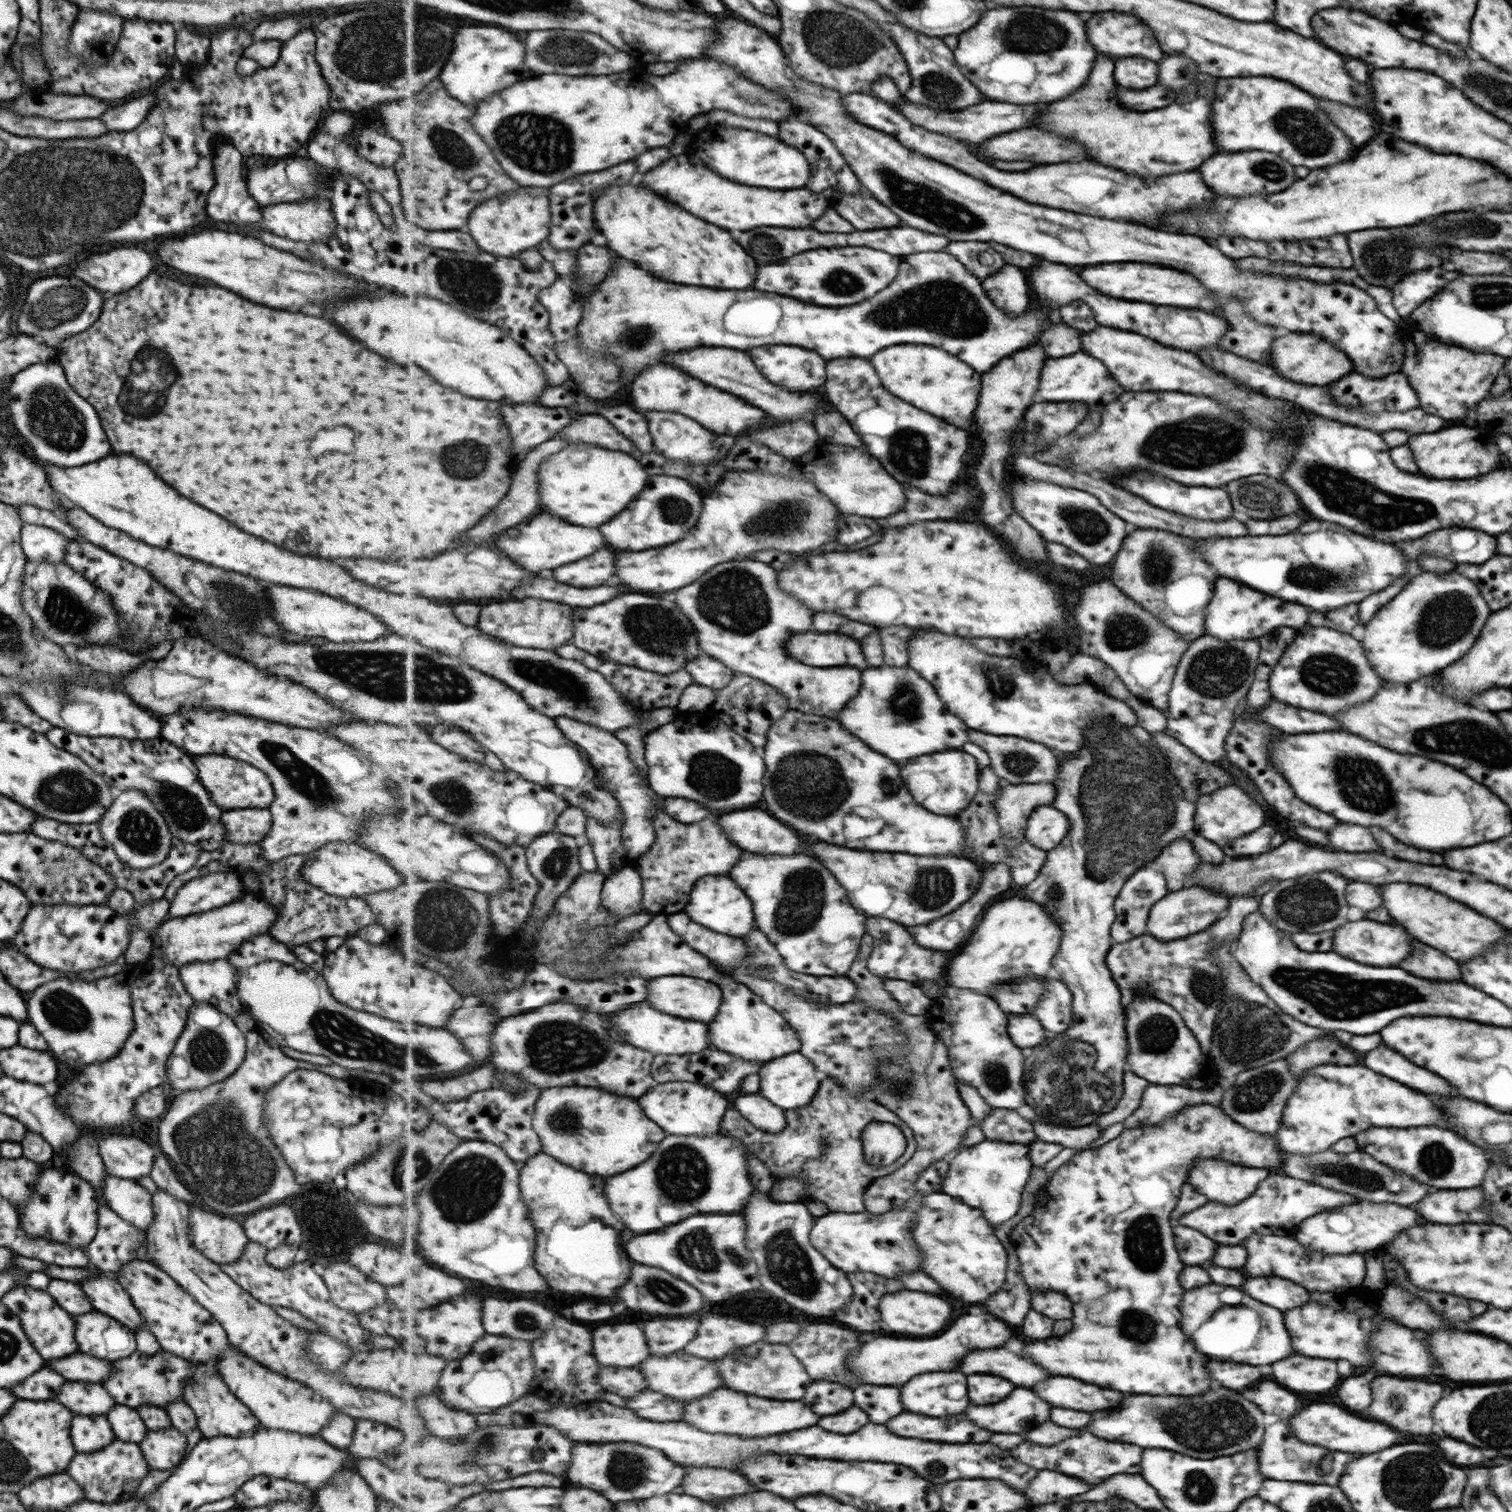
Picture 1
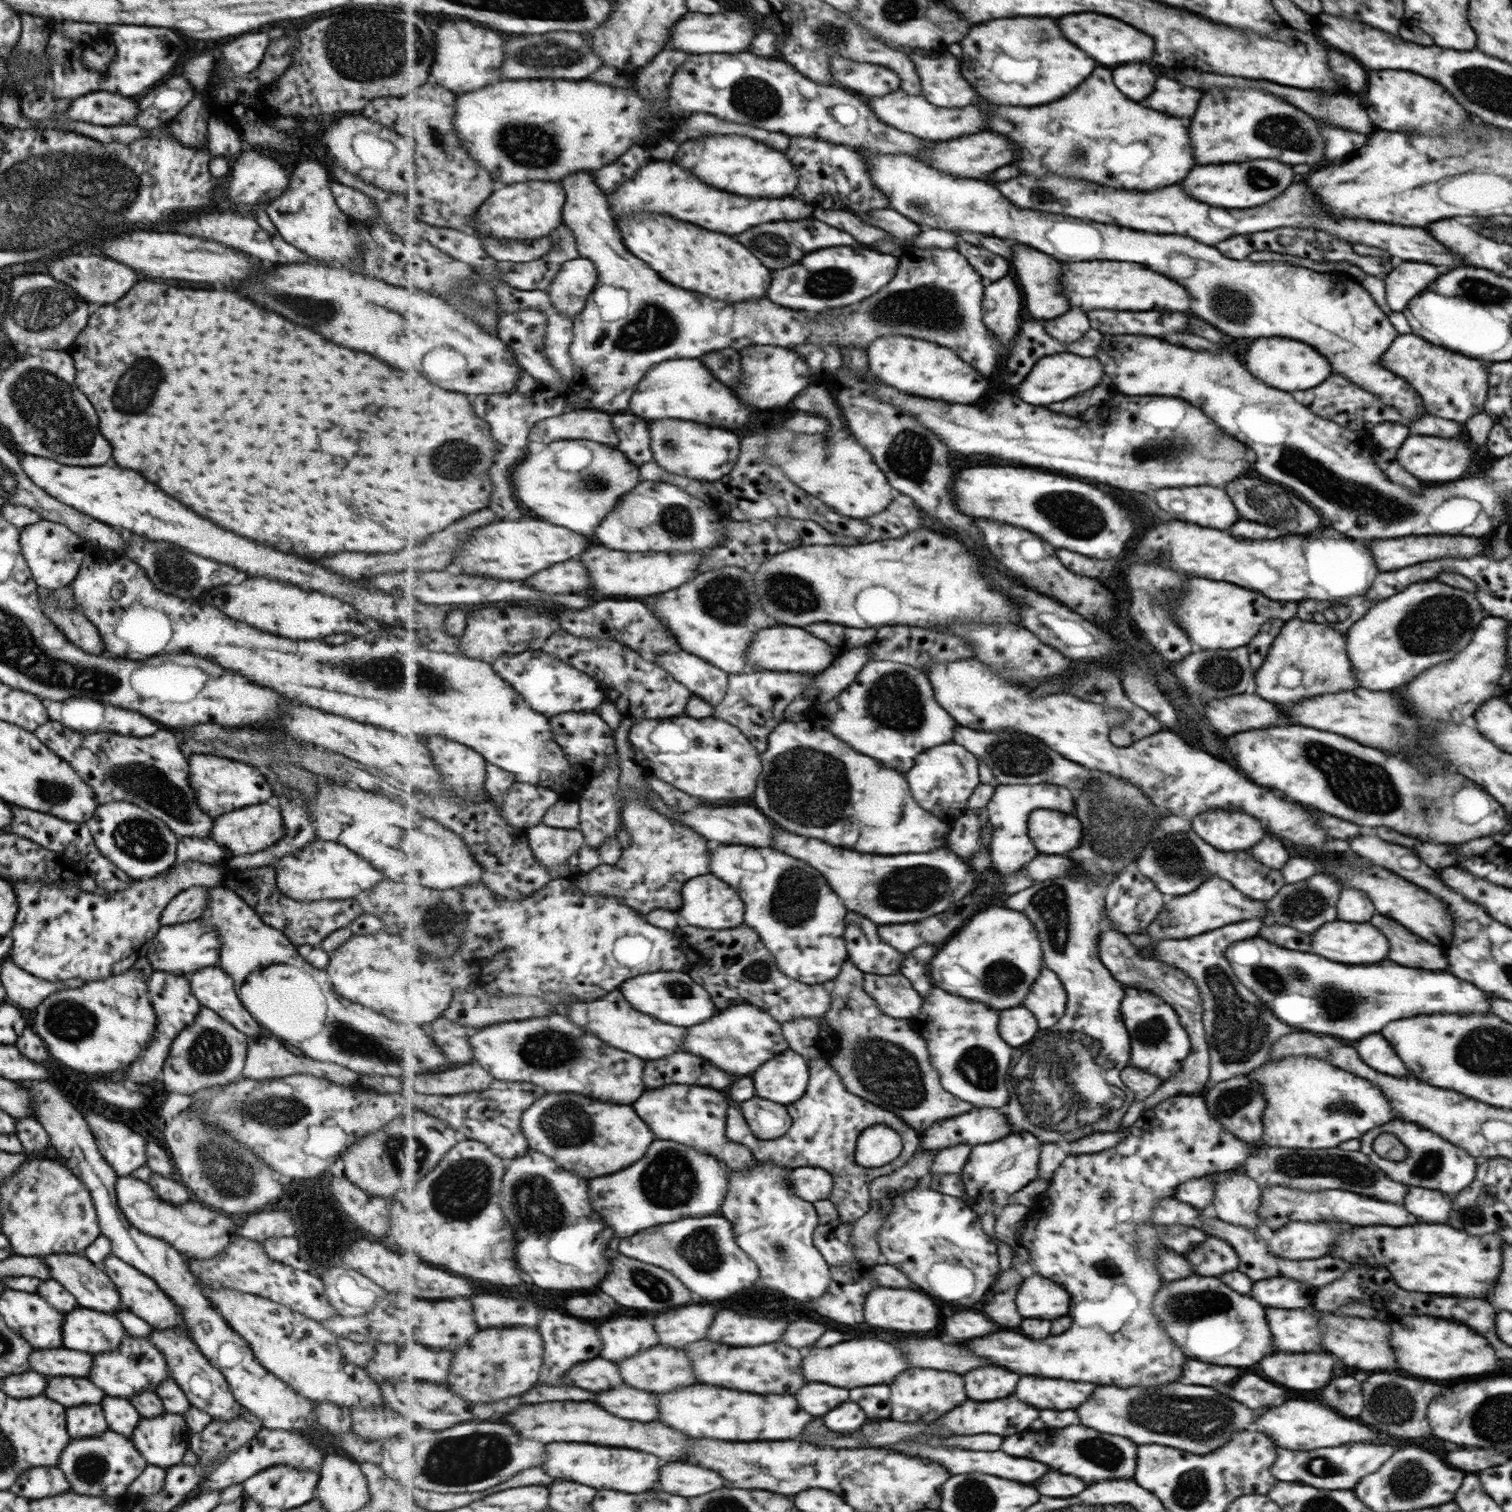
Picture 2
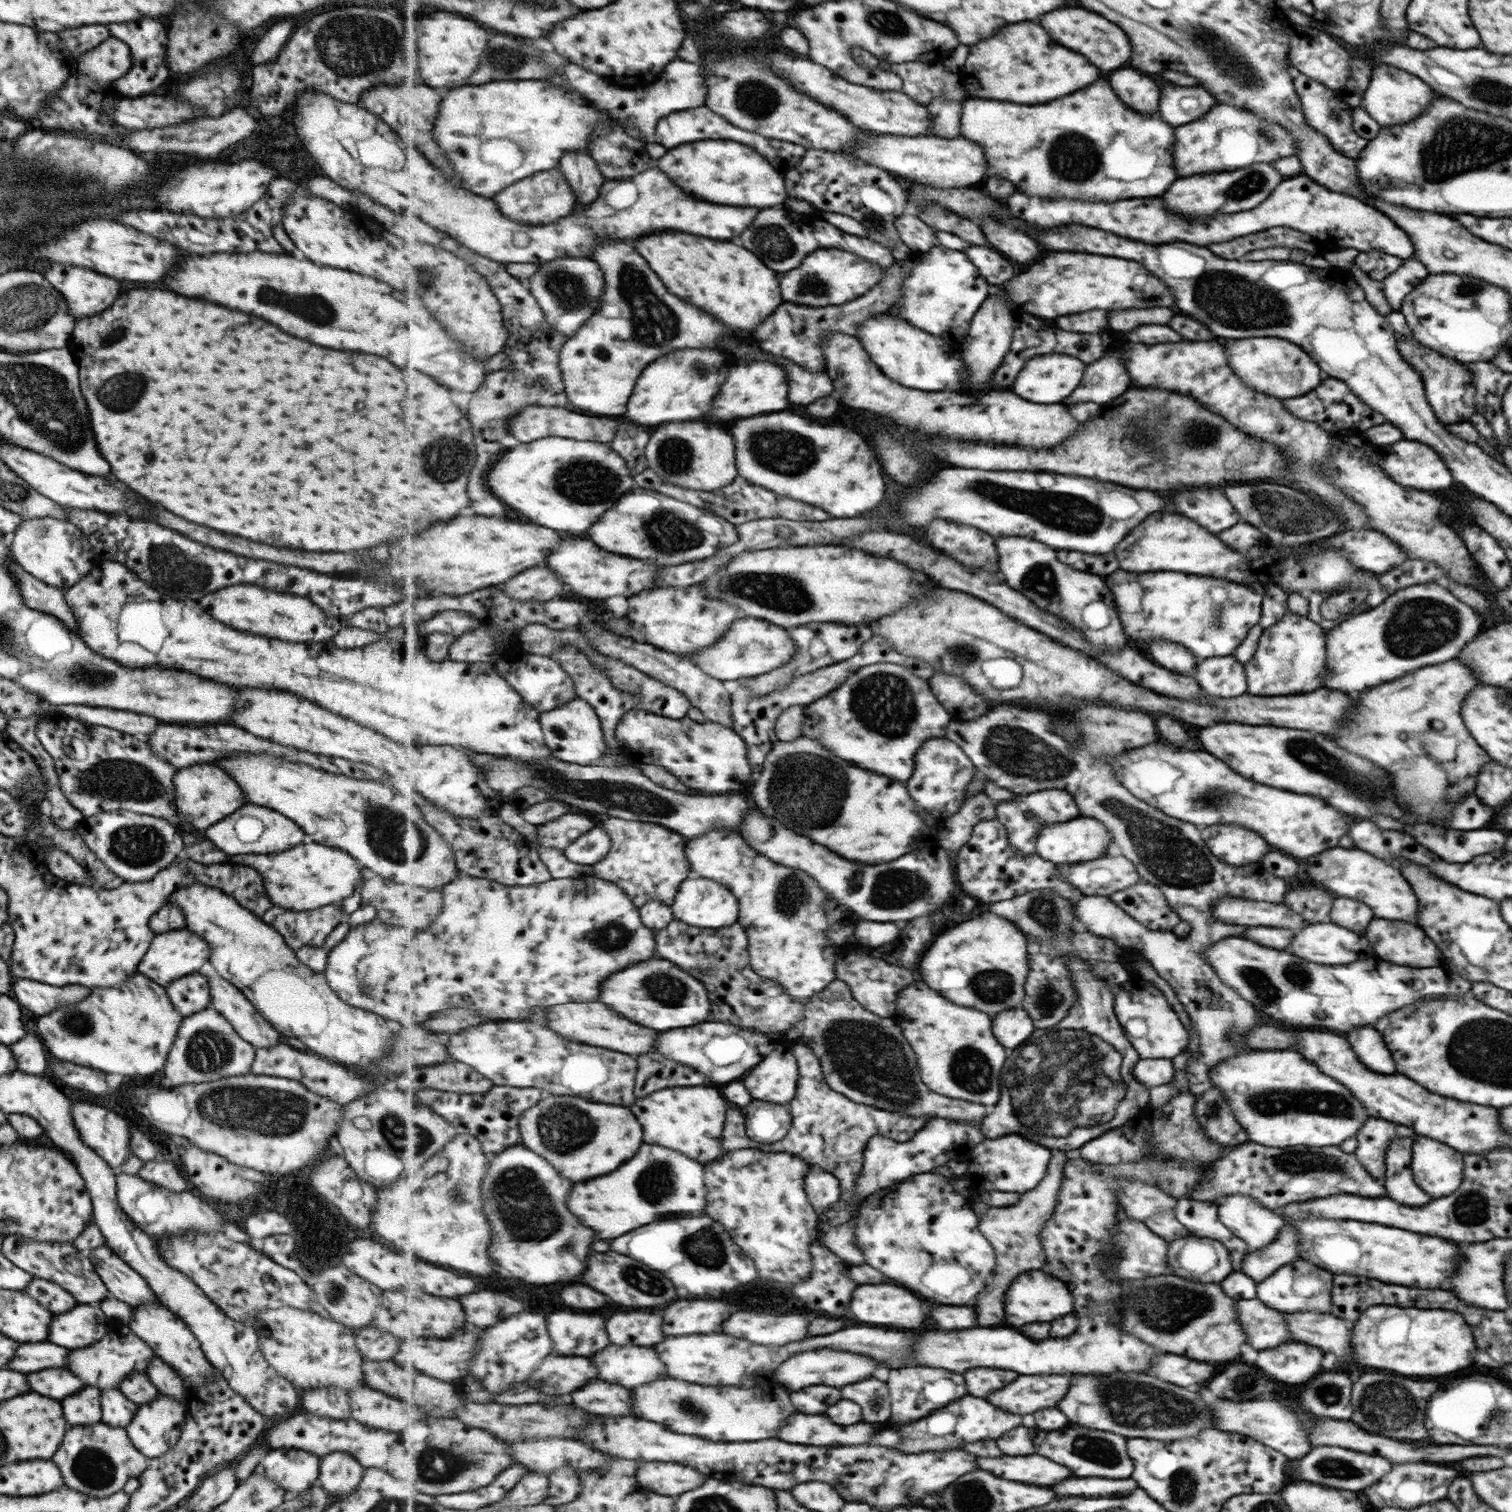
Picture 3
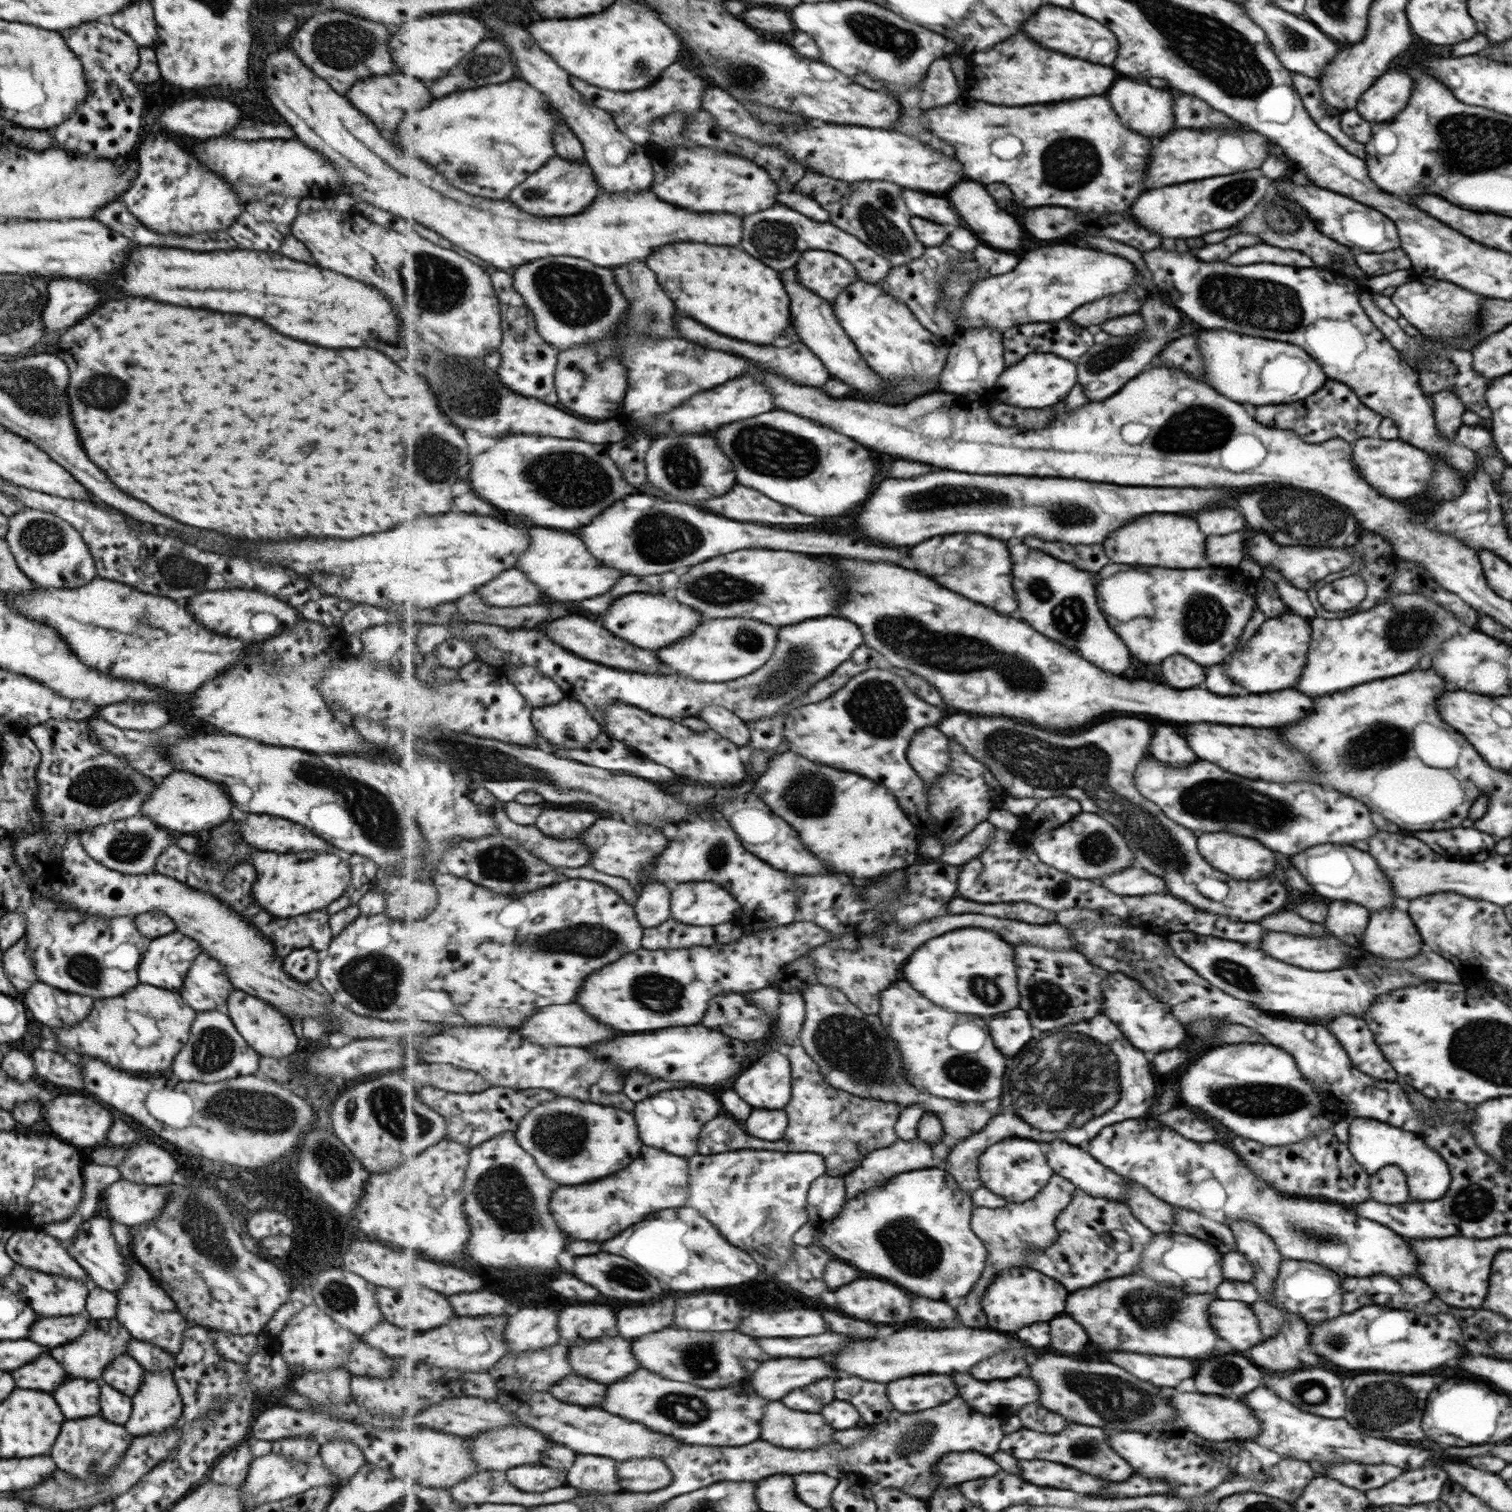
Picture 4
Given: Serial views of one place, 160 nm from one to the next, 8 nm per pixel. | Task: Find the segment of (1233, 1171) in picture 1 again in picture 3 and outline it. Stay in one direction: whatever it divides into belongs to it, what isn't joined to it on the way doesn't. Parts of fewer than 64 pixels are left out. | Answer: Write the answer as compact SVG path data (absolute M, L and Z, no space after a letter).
M1227 1195L1215 1206L1215 1215L1250 1251L1268 1247L1280 1234L1285 1220L1265 1208L1256 1197Z

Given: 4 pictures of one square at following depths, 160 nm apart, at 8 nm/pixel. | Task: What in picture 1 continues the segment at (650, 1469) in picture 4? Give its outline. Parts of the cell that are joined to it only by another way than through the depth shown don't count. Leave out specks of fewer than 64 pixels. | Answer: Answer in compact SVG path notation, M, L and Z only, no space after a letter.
M689 1468L683 1493L701 1497L701 1500L725 1500L747 1494L751 1484L739 1474L723 1468Z

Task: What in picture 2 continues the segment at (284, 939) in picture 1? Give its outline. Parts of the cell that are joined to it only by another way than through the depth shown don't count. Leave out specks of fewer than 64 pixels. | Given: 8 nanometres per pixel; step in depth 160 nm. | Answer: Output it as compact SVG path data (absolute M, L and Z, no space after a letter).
M271 865L247 870L226 870L223 884L240 896L267 926L281 931L296 947L302 944L318 946L330 932L348 927L353 919L363 913L354 898L301 902L283 896L276 887L274 876L274 868Z

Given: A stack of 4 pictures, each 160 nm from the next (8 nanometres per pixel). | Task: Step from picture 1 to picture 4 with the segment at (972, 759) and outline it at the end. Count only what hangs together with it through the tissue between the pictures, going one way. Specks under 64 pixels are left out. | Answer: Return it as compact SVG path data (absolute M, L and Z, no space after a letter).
M937 727L917 732L908 748L908 760L928 788L953 770L951 741Z

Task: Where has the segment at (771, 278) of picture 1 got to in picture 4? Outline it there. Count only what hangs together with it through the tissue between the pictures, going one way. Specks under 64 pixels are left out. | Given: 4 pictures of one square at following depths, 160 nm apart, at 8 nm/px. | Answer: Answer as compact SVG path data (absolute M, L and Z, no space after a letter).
M807 251L795 267L800 284L831 304L861 279L856 265L836 252Z

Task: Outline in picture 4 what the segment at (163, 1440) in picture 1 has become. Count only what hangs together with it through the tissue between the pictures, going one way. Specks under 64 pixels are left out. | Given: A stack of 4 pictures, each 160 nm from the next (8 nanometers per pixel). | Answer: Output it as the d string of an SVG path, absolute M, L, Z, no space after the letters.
M144 1371L133 1396L130 1396L131 1410L128 1419L124 1422L124 1429L132 1436L159 1435L168 1431L181 1420L182 1402L172 1377L172 1371Z

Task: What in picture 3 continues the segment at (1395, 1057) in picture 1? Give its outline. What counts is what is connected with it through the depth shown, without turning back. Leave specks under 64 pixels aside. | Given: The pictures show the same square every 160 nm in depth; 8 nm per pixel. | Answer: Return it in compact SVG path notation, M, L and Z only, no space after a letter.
M1372 1026L1357 1027L1347 1032L1347 1036L1345 1034L1343 1036L1354 1049L1361 1064L1373 1072L1385 1075L1396 1073L1390 1049L1385 1046L1385 1040L1377 1029Z

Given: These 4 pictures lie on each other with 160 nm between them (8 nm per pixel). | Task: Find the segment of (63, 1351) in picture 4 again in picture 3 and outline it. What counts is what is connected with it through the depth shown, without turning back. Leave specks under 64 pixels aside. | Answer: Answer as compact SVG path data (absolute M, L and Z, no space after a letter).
M126 1324L109 1329L95 1344L85 1348L69 1350L67 1354L67 1368L77 1376L81 1382L89 1386L97 1386L99 1390L118 1388L118 1384L132 1372L143 1373L153 1351L140 1338L129 1330Z

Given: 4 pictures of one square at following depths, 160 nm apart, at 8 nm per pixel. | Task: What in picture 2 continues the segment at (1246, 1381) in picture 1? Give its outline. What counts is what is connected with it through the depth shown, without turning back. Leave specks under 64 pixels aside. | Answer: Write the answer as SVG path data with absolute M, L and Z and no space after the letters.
M1189 1360L1189 1364L1185 1364L1185 1380L1181 1380L1181 1384L1201 1384L1201 1386L1217 1386L1219 1382L1231 1384L1243 1372L1245 1370L1233 1366L1211 1366Z

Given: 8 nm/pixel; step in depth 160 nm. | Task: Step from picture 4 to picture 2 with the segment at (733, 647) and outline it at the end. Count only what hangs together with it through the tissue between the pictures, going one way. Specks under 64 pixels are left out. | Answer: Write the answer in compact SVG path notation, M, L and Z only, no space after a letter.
M773 626L767 630L757 632L752 647L747 652L748 666L763 671L789 671L792 673L821 673L830 668L837 660L837 652L825 640L819 640L805 632L803 628L791 626Z

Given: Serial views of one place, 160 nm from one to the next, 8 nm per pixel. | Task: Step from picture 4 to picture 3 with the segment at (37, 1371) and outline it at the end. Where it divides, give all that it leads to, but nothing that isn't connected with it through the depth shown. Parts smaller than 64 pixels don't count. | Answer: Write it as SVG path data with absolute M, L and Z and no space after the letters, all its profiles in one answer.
M45 1368L39 1372L29 1372L25 1378L33 1392L49 1396L53 1400L61 1400L83 1388L83 1382L63 1368Z

